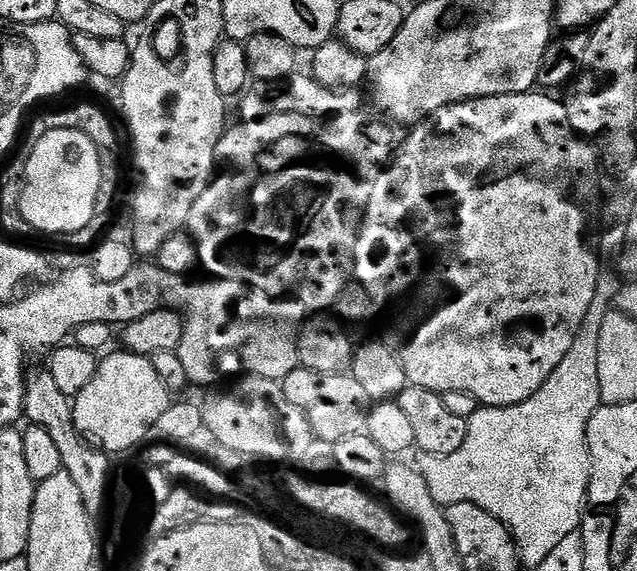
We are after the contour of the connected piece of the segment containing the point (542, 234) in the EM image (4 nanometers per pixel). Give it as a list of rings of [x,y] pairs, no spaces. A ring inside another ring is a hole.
[[[532,91],[529,93],[510,93],[509,95],[497,95],[496,97],[477,97],[473,101],[463,101],[459,105],[450,105],[441,111],[437,111],[431,117],[419,122],[404,136],[403,144],[399,146],[391,164],[384,169],[382,175],[377,179],[373,187],[373,195],[367,204],[367,210],[363,213],[363,222],[359,225],[359,238],[355,248],[355,272],[354,280],[369,291],[373,299],[376,310],[387,312],[387,333],[390,344],[395,350],[395,354],[401,359],[401,367],[405,367],[405,375],[408,382],[417,387],[425,387],[434,393],[445,394],[449,391],[465,391],[465,395],[473,395],[473,399],[479,401],[483,407],[513,407],[525,403],[542,385],[553,371],[576,348],[575,340],[579,337],[579,328],[583,325],[583,320],[587,317],[587,312],[591,309],[591,304],[595,301],[595,292],[599,289],[599,257],[595,254],[593,246],[587,242],[587,213],[579,206],[579,201],[575,197],[591,197],[599,189],[599,165],[601,157],[592,142],[582,138],[576,133],[569,123],[567,106],[562,100],[559,101],[555,95],[548,95],[543,91]]]

